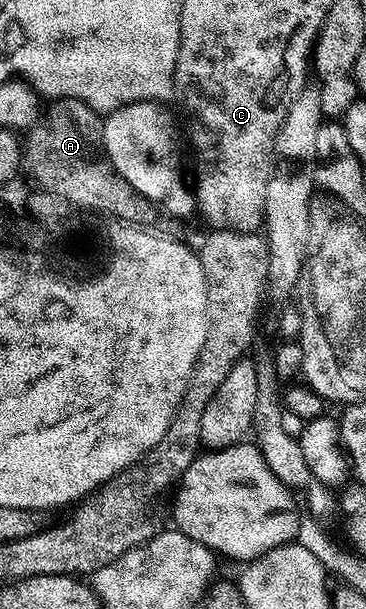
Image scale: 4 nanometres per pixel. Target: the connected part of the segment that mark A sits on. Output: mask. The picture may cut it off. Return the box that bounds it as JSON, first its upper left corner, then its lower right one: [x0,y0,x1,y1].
[22,99,142,219]

